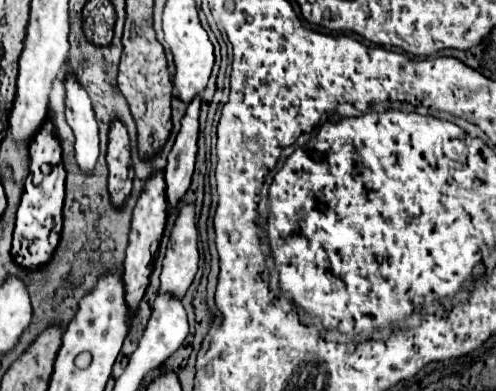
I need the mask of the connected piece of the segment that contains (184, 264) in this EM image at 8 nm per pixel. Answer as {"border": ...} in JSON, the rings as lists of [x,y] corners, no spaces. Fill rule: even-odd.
{"border":[[[183,206],[175,226],[171,230],[171,238],[167,244],[167,254],[163,260],[161,272],[161,292],[169,290],[177,298],[183,298],[187,288],[191,286],[197,264],[199,264],[199,246],[197,246],[197,226],[195,226],[195,206]]]}

